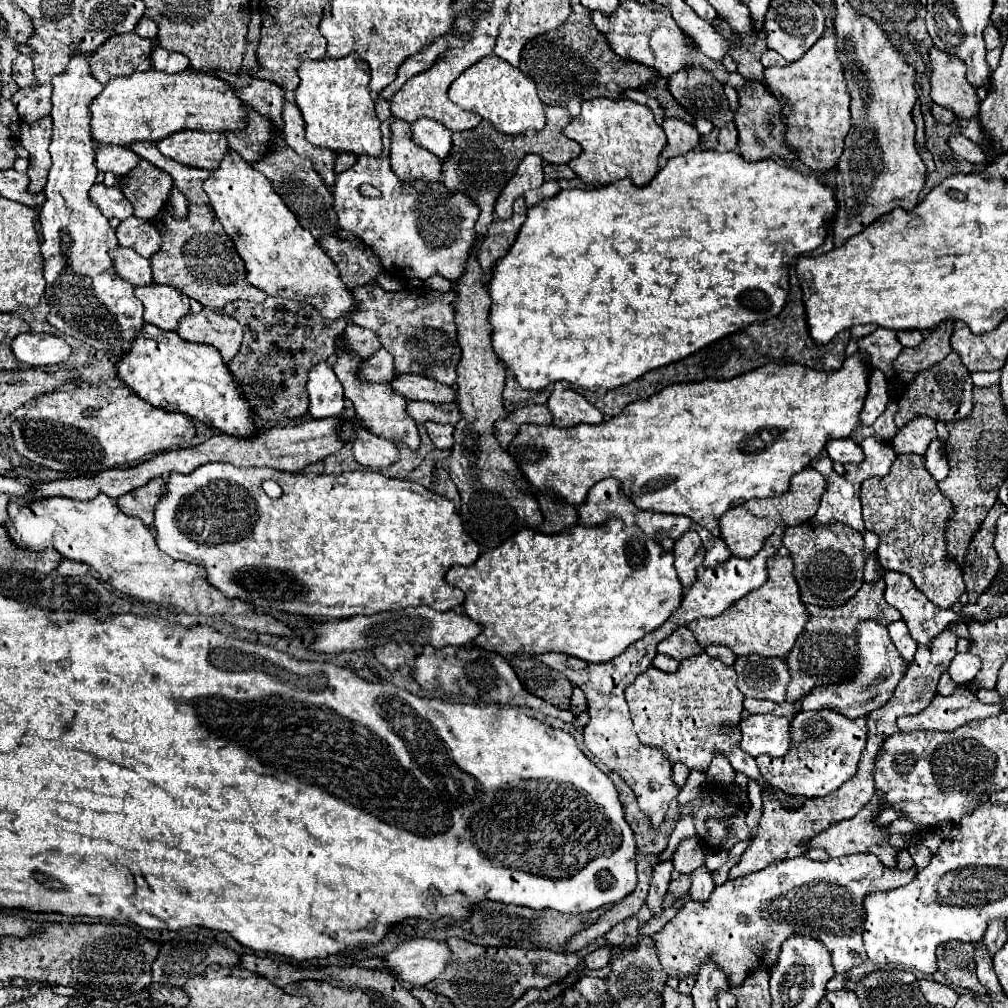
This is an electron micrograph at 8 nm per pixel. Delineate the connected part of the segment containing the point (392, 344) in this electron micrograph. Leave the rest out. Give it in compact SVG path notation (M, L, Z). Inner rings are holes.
M368 283L352 291L356 299L356 311L350 321L372 329L384 349L394 355L398 373L416 373L432 377L444 385L456 383L456 361L460 359L460 347L456 341L456 323L454 323L454 299L456 293L438 293L438 291L384 291L382 287Z

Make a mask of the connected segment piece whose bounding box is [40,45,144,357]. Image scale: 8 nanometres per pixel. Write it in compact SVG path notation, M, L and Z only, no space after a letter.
M72 45L72 59L68 63L68 69L52 79L52 143L50 143L50 155L52 155L52 167L48 173L48 183L44 187L46 203L40 209L40 225L42 225L42 259L44 259L44 279L46 279L46 303L50 305L48 323L62 331L68 337L80 339L96 349L110 351L116 357L120 353L130 349L130 343L134 335L144 325L142 319L142 303L138 297L134 297L134 287L126 281L120 281L120 275L114 271L114 263L108 255L110 249L118 247L118 239L114 229L110 227L108 219L102 217L102 213L88 201L88 189L94 185L94 177L98 173L94 165L94 141L90 133L90 103L92 99L104 89L102 83L98 83L92 77L90 59L82 55L76 45Z

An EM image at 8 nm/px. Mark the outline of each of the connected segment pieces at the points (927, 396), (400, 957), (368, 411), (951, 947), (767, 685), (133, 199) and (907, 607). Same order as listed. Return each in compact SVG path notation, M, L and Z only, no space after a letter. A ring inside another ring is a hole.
M950 353L944 361L936 363L930 369L920 371L912 383L906 387L906 391L900 395L898 413L896 413L896 427L902 429L906 423L910 423L914 417L924 415L934 421L952 423L962 421L972 413L972 379L968 369L964 369L958 353Z
M424 937L398 945L384 957L384 967L412 987L426 985L436 979L448 965L448 945Z
M344 343L336 345L336 363L332 365L332 369L334 369L336 377L340 379L340 383L344 385L346 397L354 403L356 415L364 421L366 427L372 429L372 433L392 439L392 441L404 441L412 451L416 451L420 445L420 435L416 429L416 421L406 413L406 397L400 395L398 391L394 391L390 383L362 381L360 379L362 361L364 359L360 355L356 355L354 351L350 351Z
M948 941L938 947L936 957L938 957L938 971L936 971L938 981L974 991L978 995L988 993L988 989L976 977L974 945L972 943Z
M752 653L738 657L734 669L738 673L736 687L744 693L744 697L770 699L774 703L786 701L786 685L790 681L786 659Z
M142 159L138 167L128 175L122 185L122 193L134 207L134 215L140 219L154 219L168 199L168 191L174 185L172 177L154 165L146 165Z
M886 571L886 601L894 605L918 645L928 645L940 629L944 629L950 621L958 621L960 613L952 609L938 609L930 599L912 585L912 579L898 571Z

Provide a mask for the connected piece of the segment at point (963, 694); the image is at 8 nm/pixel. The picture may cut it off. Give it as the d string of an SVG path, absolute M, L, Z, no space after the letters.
M956 689L952 695L936 695L928 709L916 715L900 717L898 727L900 731L916 731L916 729L928 729L928 731L954 731L960 725L974 721L974 719L986 719L1000 713L1000 705L984 705L978 701L978 697L968 689Z

